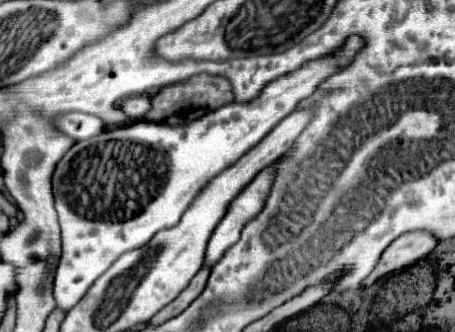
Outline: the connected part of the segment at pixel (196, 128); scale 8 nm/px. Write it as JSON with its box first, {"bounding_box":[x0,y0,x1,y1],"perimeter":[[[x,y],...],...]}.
{"bounding_box":[52,36,362,312],"perimeter":[[[350,36],[328,58],[306,62],[306,66],[266,84],[258,98],[242,104],[230,102],[182,126],[140,120],[76,142],[52,176],[62,228],[62,256],[54,276],[56,306],[68,312],[124,252],[144,246],[158,230],[176,226],[210,178],[254,148],[328,76],[346,68],[358,50],[362,50],[362,40]]]}

